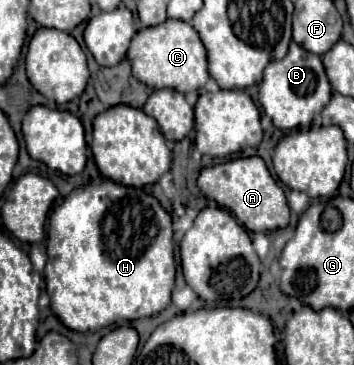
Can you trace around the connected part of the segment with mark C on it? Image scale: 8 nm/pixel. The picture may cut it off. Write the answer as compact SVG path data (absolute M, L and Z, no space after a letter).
M166 20L164 24L142 28L132 38L128 48L128 60L132 64L132 76L150 88L172 88L182 94L200 90L210 74L206 66L206 48L198 32L182 20Z

